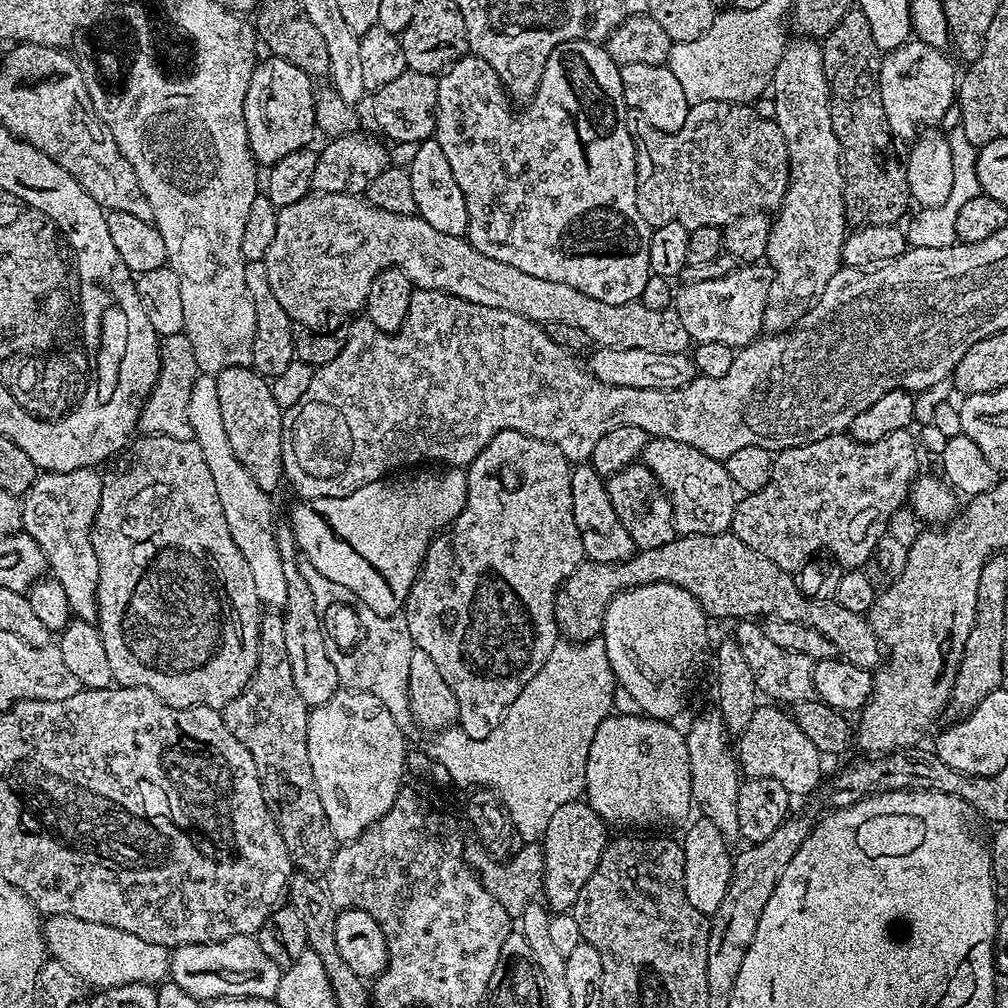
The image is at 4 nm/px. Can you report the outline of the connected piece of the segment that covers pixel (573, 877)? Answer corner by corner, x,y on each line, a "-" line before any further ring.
583,799
566,802
566,806
562,806
555,814
550,814
550,822
542,837
544,849
544,891
542,896
547,907
553,913
568,912
574,906
575,899
578,898
578,894
594,874
599,859
602,858
603,852
609,846
610,834
608,832
610,832
609,825
605,824
601,816

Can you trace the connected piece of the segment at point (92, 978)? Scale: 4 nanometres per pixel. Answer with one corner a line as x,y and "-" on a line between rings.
55,915
43,921
44,946
51,959
62,962
66,970
70,970
85,985
93,984
93,989
117,988
127,984
159,985
170,972
169,949
158,946
154,942
146,942
146,938
138,938
138,934
126,934
114,926
102,926
102,922
86,922
82,918
70,915

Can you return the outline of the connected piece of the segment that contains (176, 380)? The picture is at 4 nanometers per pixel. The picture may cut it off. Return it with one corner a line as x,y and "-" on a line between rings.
179,332
160,337
160,369
158,378
148,395
148,401
140,411
139,431
146,436
169,436
170,438
192,439
192,427
188,411
190,410
190,390
198,375
194,346
190,346
187,334

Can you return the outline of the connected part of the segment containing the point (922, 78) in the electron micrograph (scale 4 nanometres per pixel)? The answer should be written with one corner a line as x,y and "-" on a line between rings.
910,38
892,52
883,53
880,61
882,107
897,140
915,141
925,126
939,125
936,123
951,108
953,111
958,100
958,71
952,65
953,57
948,54
943,48
935,48
915,38

